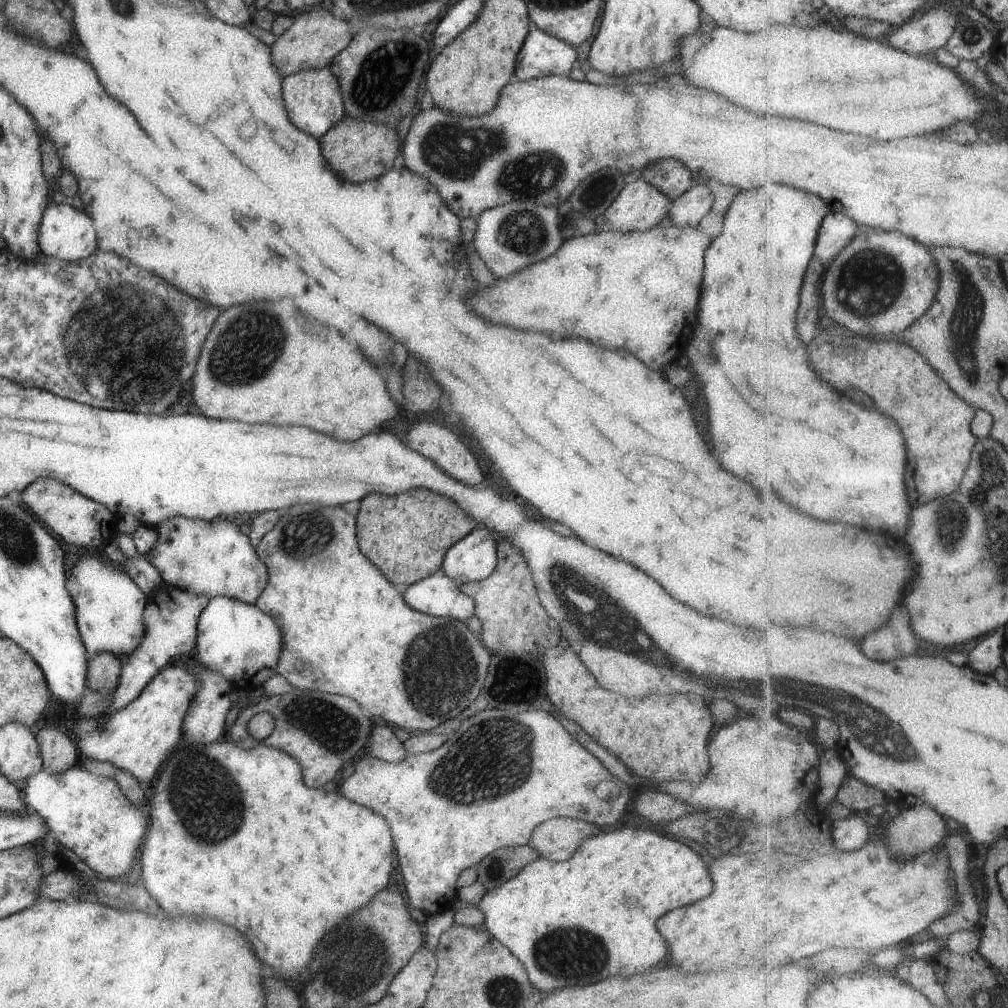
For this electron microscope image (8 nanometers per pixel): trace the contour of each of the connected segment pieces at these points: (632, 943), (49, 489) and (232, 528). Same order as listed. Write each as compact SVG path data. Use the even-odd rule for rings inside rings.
M645 828L601 830L585 839L563 862L551 862L539 856L514 877L485 891L474 904L457 899L458 906L474 906L483 914L482 926L524 965L529 982L545 992L575 984L589 984L609 976L644 972L666 957L664 938L657 932L656 920L666 912L693 904L711 894L707 863L677 840L655 834Z
M35 480L33 484L25 487L21 492L22 504L29 508L35 517L47 528L51 528L53 534L57 534L61 540L83 546L83 548L97 548L113 537L115 532L115 518L101 503L79 496L76 490L70 489L57 480Z
M171 517L155 526L157 539L146 552L147 560L157 569L165 585L180 591L202 595L208 600L213 597L229 597L245 604L253 605L268 579L267 567L257 558L256 552L248 542L248 536L239 532L238 526L226 519L188 519Z

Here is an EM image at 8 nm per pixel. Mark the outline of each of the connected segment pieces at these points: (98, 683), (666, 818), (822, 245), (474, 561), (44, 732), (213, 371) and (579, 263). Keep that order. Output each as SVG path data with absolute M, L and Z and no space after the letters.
M105 651L95 653L87 663L86 688L100 695L111 694L117 684L122 663L123 659L115 657L114 654Z
M649 790L649 792L639 794L635 798L632 808L637 816L651 820L652 824L668 823L691 812L691 808L684 802L679 802L671 795L663 794L657 790Z
M830 210L827 218L824 218L824 224L821 225L821 236L817 237L817 256L825 264L829 264L857 236L857 230L859 228L851 218Z
M477 526L445 551L440 572L457 586L487 578L496 565L496 541L491 530Z
M42 728L34 737L45 772L59 774L75 766L79 750L68 732L61 732L57 728Z
M289 300L247 302L223 310L203 344L191 378L191 398L203 418L252 425L265 422L279 426L305 426L337 440L357 440L381 422L393 418L399 408L389 398L379 372L365 362L357 348L349 348L349 342L345 342L335 330L301 318Z
M655 225L647 230L631 233L600 231L579 238L570 237L563 240L549 258L533 262L505 278L499 278L493 286L479 288L473 296L467 298L467 306L493 324L519 328L525 332L549 332L563 338L581 336L583 342L605 346L605 350L627 350L635 354L635 358L641 360L647 368L661 370L667 362L673 360L673 356L677 356L677 344L681 356L681 350L691 334L701 286L704 252L709 243L709 238L697 226L675 225Z

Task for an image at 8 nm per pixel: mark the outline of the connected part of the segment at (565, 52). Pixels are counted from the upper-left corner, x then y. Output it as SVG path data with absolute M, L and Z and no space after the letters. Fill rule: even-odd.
M537 27L527 33L522 44L513 66L513 74L519 80L568 74L569 69L577 65L573 64L577 58L576 48L571 48L570 44L545 34Z

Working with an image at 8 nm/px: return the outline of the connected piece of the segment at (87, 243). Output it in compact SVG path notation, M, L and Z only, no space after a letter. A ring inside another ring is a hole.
M69 202L60 205L51 204L43 209L43 214L38 228L39 250L46 257L58 258L59 261L79 261L88 257L95 250L95 230L93 222L87 214L79 212L69 206Z

